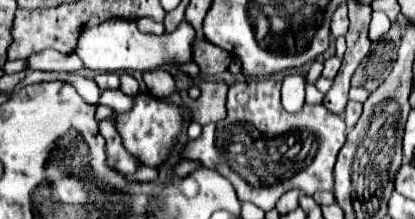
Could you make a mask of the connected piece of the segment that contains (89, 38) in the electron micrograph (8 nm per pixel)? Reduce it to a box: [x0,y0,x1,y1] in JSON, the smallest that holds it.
[77,21,195,73]

